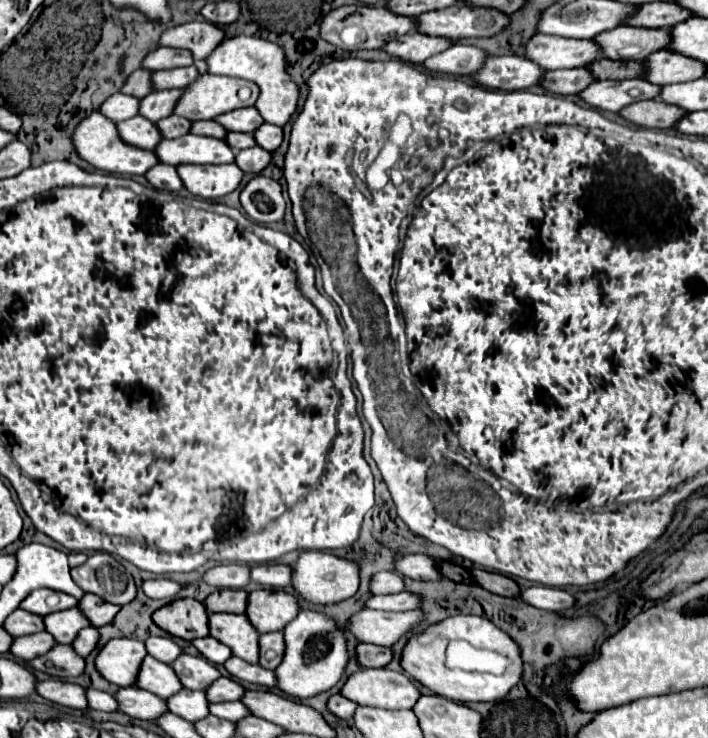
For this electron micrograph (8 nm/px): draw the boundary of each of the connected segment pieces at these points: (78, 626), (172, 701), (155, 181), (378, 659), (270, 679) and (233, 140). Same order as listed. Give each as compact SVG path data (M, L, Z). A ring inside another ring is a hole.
M78 606L70 610L60 610L56 614L48 614L44 618L46 630L56 638L58 644L72 644L72 640L78 636L78 632L88 624L88 618L80 612Z
M182 688L178 694L174 694L172 698L166 700L170 712L190 720L190 722L198 722L204 720L210 712L208 712L208 700L204 696L204 692L194 692L194 690L186 690Z
M156 164L154 168L150 168L146 172L148 182L156 188L156 190L164 190L164 192L180 192L184 188L176 168L168 166L168 164Z
M358 644L358 662L364 668L382 668L388 666L392 660L392 648L376 646L376 644Z
M232 656L224 662L224 668L240 682L252 682L252 684L276 688L276 672L260 668L260 664L248 664L248 662Z
M228 132L226 136L226 144L234 150L234 152L240 152L244 148L252 148L256 146L256 140L252 134L240 134L240 132Z

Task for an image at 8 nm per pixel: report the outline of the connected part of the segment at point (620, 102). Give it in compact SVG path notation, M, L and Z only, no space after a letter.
M632 78L632 80L598 80L584 92L580 92L580 98L598 110L610 110L620 112L628 104L640 102L640 100L656 100L660 96L662 86L650 84L644 78Z

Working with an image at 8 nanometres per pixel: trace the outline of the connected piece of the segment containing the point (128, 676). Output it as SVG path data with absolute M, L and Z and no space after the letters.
M116 638L104 644L96 658L96 668L100 674L118 686L136 684L136 676L140 672L140 664L146 656L144 642L132 638Z

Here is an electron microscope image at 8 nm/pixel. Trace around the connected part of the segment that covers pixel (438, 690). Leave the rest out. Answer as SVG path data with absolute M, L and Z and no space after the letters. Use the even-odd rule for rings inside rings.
M452 616L444 622L426 628L422 634L414 634L402 654L402 666L404 670L416 678L420 684L428 686L434 694L450 698L454 702L492 702L500 700L500 696L506 696L520 680L522 680L522 656L520 646L516 640L512 640L504 630L496 628L490 620L480 616ZM452 640L466 640L477 648L477 668L448 668L446 666L446 648Z

